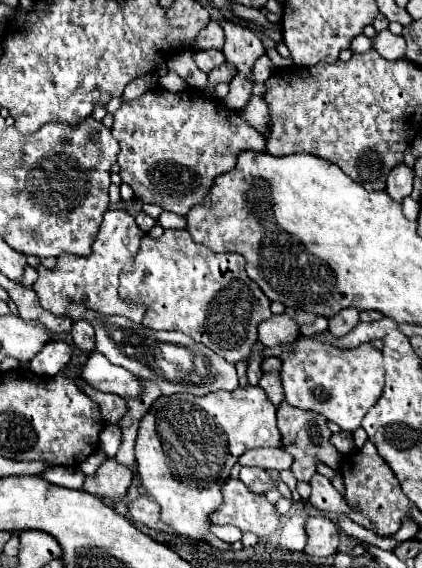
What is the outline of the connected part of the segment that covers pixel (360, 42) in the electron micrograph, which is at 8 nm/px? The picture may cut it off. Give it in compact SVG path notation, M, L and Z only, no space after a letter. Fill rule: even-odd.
M360 34L352 40L350 49L353 53L365 53L371 49L371 45L372 38Z

